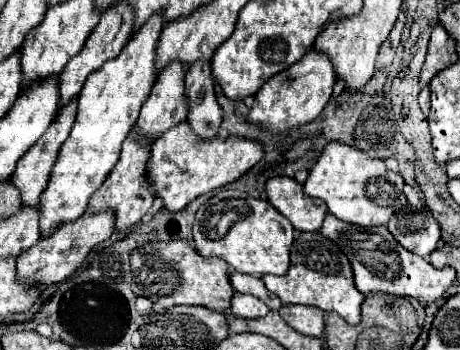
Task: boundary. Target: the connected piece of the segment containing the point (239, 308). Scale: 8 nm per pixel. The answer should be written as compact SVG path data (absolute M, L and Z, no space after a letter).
M234 292L232 296L232 314L234 316L242 316L242 318L260 318L260 316L266 316L268 312L268 306L252 296L252 294L242 294L242 292Z

